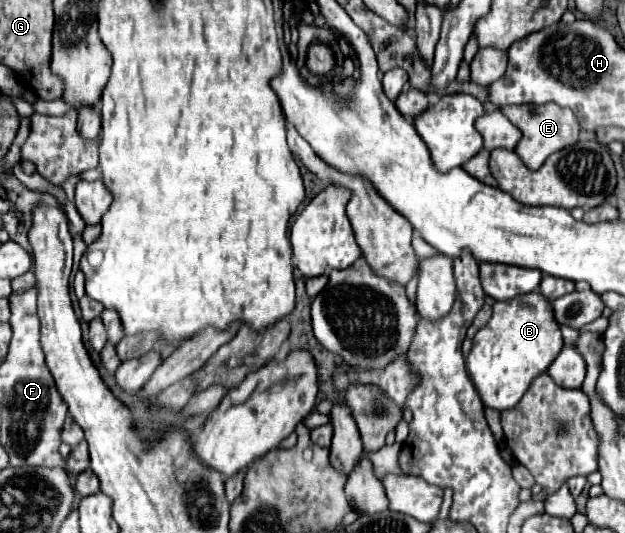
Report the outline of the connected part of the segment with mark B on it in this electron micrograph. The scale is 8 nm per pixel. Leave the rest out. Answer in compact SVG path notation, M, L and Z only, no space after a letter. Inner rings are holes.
M532 291L512 301L496 301L492 319L476 333L466 369L476 385L480 399L498 411L514 407L532 379L544 373L562 351L562 333L554 319L552 303L542 293Z

